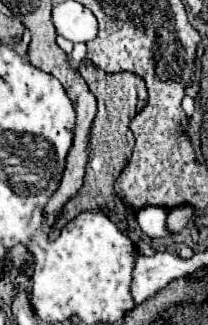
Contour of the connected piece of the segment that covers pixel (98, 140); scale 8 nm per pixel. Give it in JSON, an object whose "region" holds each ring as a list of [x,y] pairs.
{"region":[[[98,71],[96,89],[94,89],[94,95],[98,99],[98,113],[96,113],[96,119],[94,119],[92,131],[90,131],[90,157],[88,157],[88,165],[86,165],[84,185],[64,205],[64,209],[60,211],[58,219],[54,221],[54,225],[48,233],[48,239],[56,239],[62,231],[62,227],[70,219],[74,219],[74,215],[78,215],[82,211],[100,211],[102,207],[96,201],[98,197],[104,197],[104,201],[114,199],[114,181],[118,179],[118,175],[126,167],[135,144],[133,133],[129,127],[130,121],[136,115],[136,85],[134,85],[134,79],[136,79],[134,73],[104,73],[104,71]]]}

